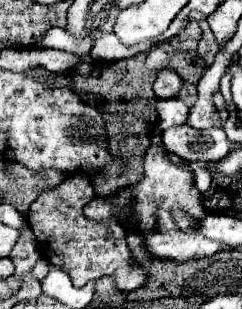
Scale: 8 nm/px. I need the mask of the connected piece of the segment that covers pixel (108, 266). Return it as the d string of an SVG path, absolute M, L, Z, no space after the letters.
M87 175L67 177L61 185L41 191L41 195L31 203L27 221L33 229L41 255L51 263L65 269L75 287L83 287L89 281L111 277L119 291L135 291L145 283L145 271L131 261L131 253L125 241L125 227L117 221L103 221L97 225L83 217L83 205L93 199L93 185Z

